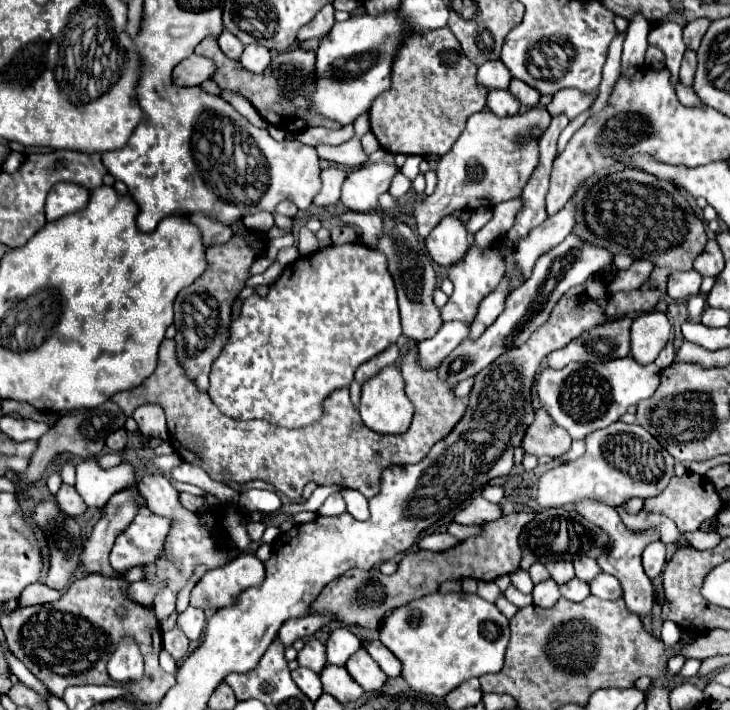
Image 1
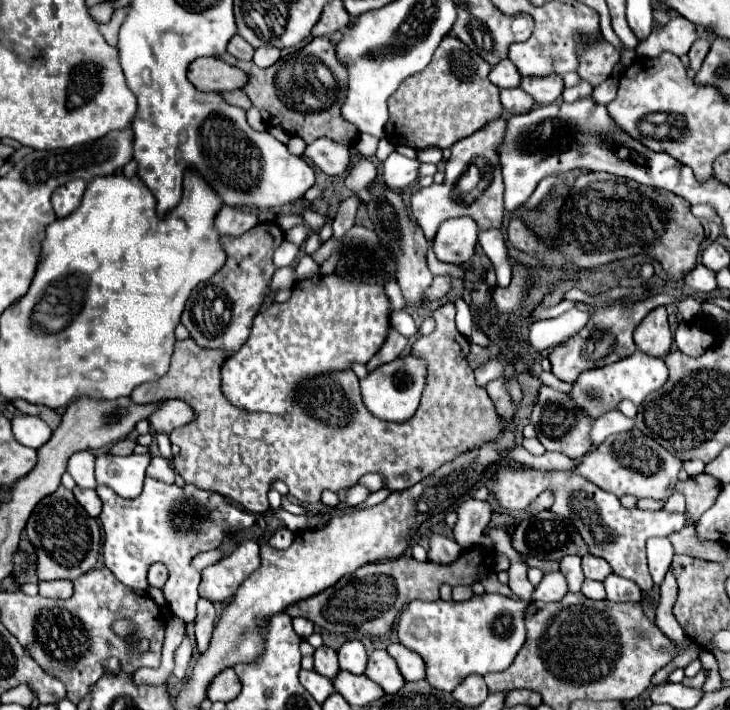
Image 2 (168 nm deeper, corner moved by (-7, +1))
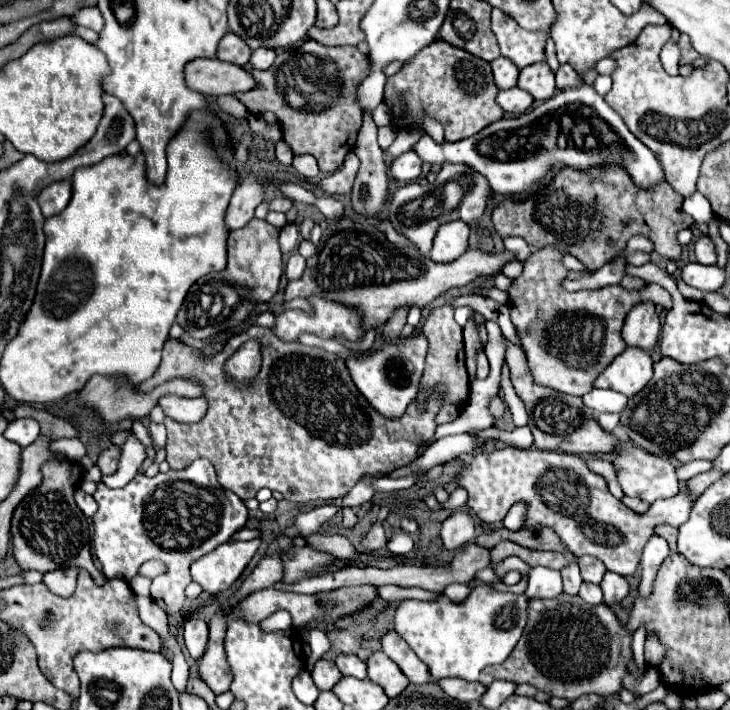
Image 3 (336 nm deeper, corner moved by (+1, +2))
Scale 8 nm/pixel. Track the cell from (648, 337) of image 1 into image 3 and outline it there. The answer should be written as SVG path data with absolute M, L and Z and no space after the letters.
M641 302L637 304L623 324L623 340L627 346L637 346L643 350L651 350L659 340L661 322L655 310L655 304Z

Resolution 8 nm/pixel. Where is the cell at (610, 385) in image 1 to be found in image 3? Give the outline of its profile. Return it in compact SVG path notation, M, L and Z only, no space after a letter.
M625 348L595 380L595 388L613 388L625 396L637 394L653 376L653 360L645 350Z

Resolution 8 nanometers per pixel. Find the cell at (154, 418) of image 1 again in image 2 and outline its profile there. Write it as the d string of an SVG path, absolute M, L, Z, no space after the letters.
M165 399L159 403L155 413L147 419L155 433L171 433L175 427L189 423L193 417L193 409L181 399Z

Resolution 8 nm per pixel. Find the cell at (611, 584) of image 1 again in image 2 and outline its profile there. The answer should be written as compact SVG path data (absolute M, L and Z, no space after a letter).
M611 573L603 581L603 585L605 585L609 601L641 601L641 589L633 581L623 579L615 573Z

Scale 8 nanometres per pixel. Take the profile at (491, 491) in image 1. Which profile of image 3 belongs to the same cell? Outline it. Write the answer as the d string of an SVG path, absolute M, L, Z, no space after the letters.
M457 488L455 492L449 494L449 498L441 504L441 508L447 508L447 510L459 510L463 508L467 502L467 492L463 488Z

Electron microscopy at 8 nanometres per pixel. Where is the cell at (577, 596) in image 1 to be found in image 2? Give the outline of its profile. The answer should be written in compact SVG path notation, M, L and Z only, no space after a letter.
M585 579L583 587L581 587L581 593L589 599L605 599L605 589L603 589L603 583L599 583L599 581Z

